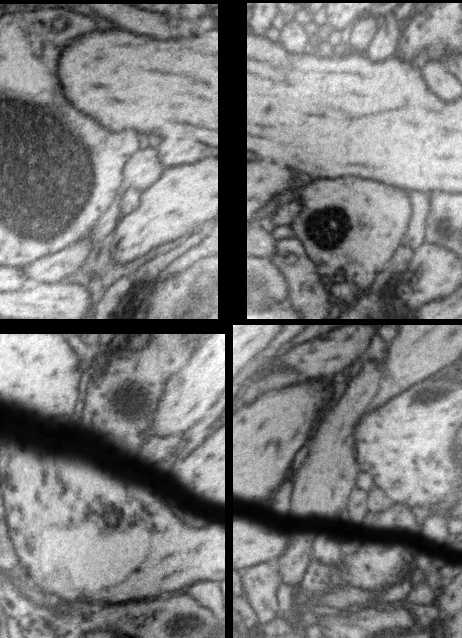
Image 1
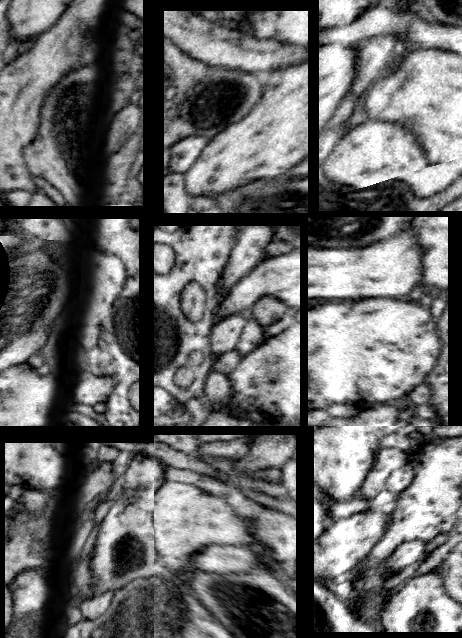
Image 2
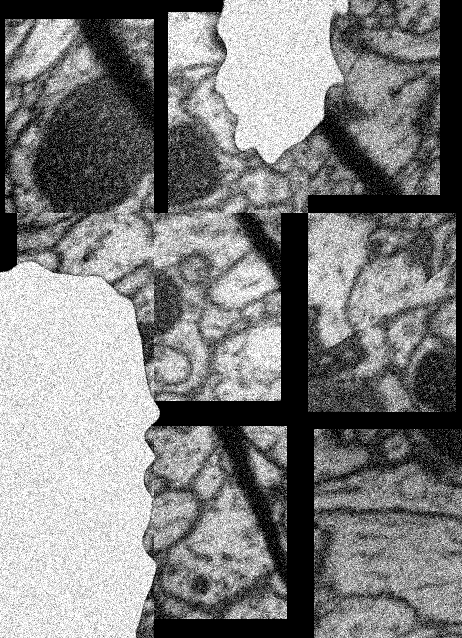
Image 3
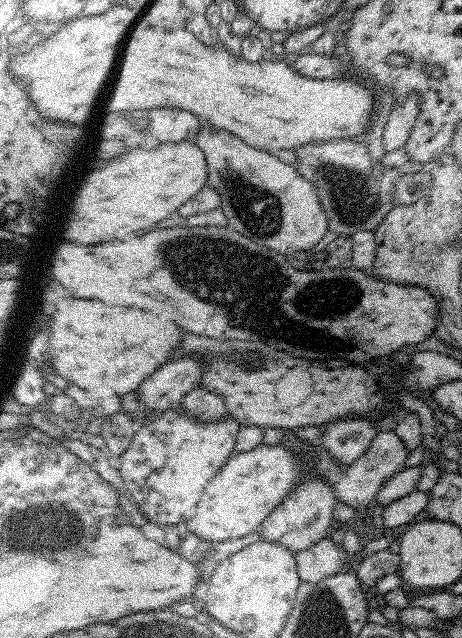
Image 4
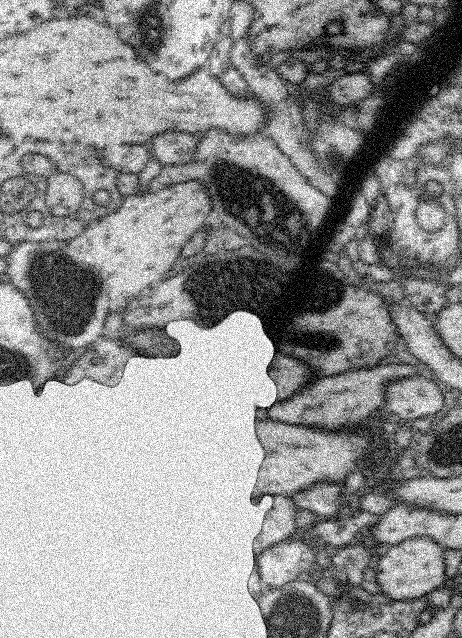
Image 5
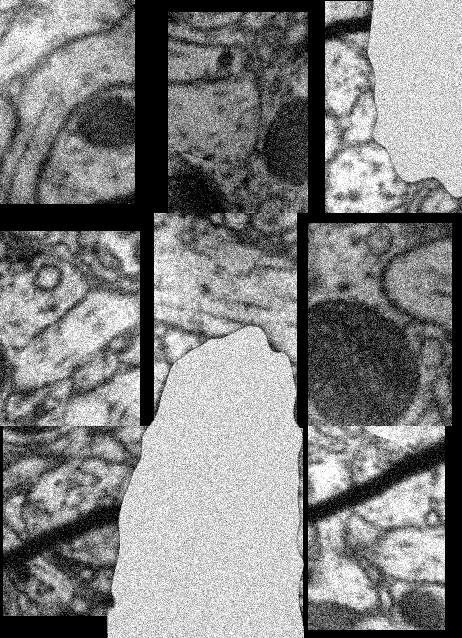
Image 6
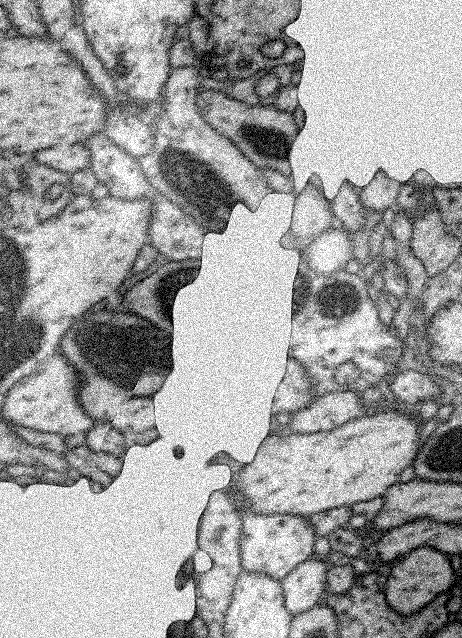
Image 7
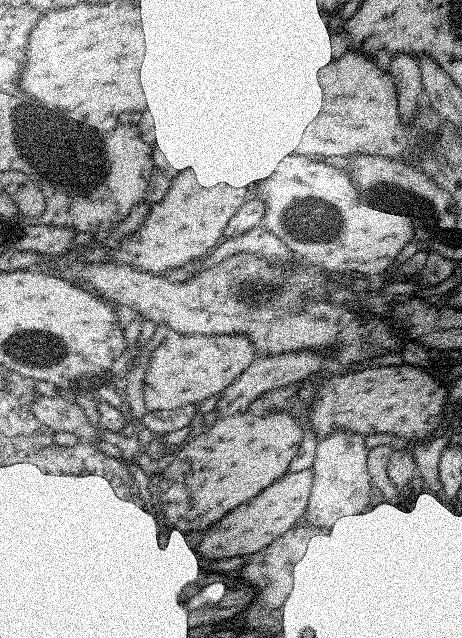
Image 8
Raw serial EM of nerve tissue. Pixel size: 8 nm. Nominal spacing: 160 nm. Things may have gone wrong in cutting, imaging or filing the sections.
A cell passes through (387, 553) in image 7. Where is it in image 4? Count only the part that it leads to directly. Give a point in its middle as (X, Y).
(454, 499)

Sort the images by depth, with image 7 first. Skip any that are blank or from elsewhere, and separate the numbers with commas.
7, 5, 4, 8, 1, 6, 3, 2

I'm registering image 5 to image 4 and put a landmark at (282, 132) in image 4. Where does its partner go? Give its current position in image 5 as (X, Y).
(331, 141)

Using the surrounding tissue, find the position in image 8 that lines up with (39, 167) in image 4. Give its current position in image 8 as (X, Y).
(25, 162)

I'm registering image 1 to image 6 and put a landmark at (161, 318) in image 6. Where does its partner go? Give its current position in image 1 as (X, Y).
(179, 119)

